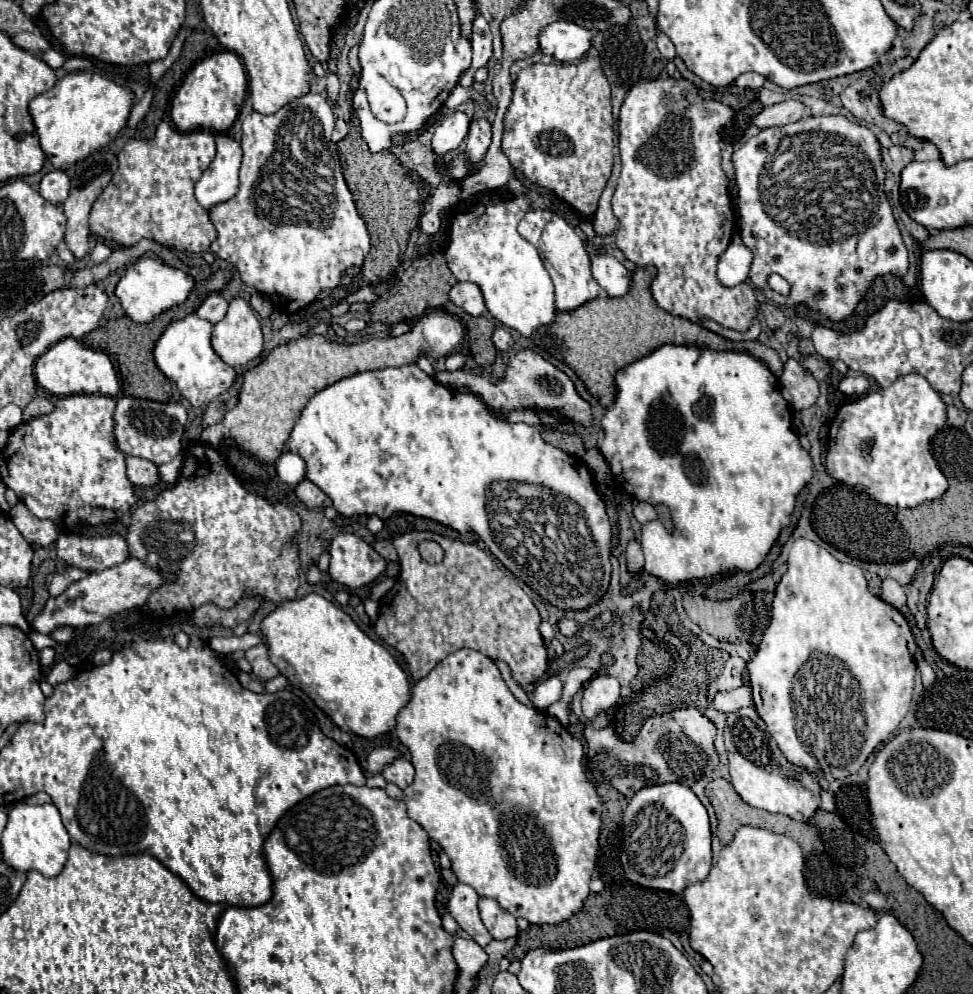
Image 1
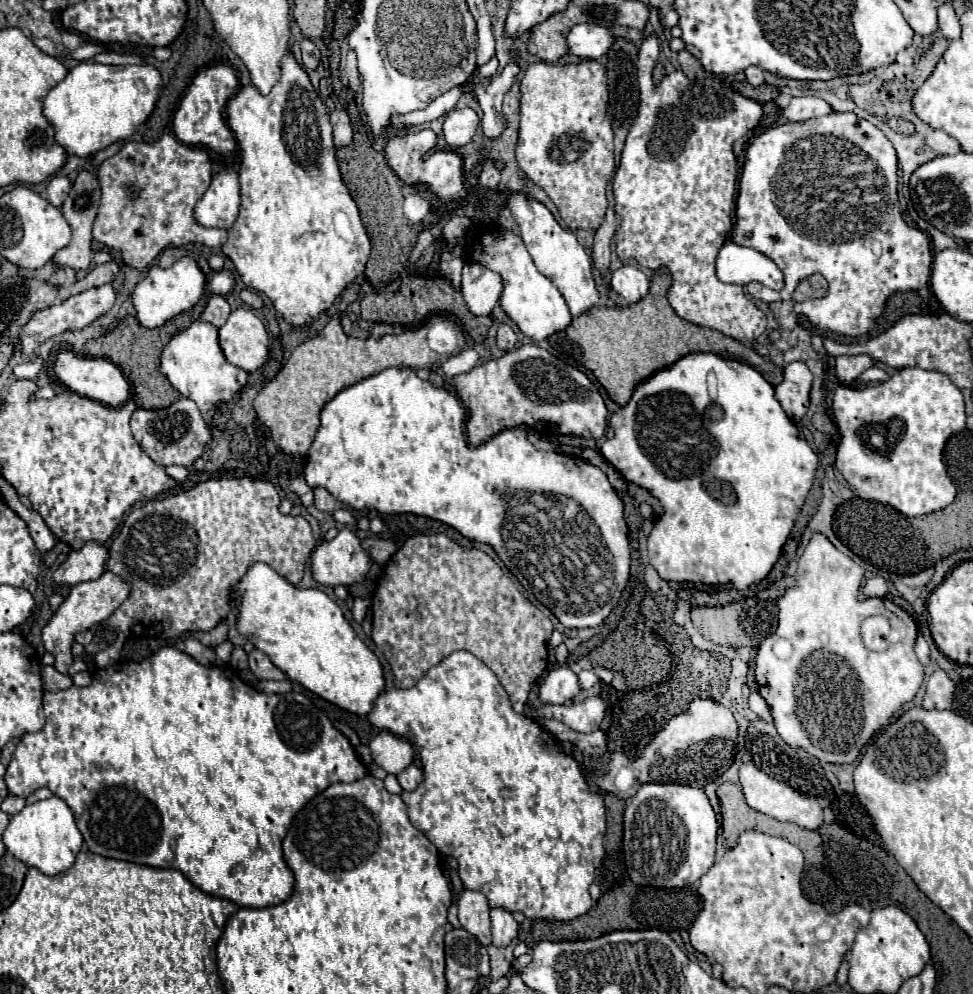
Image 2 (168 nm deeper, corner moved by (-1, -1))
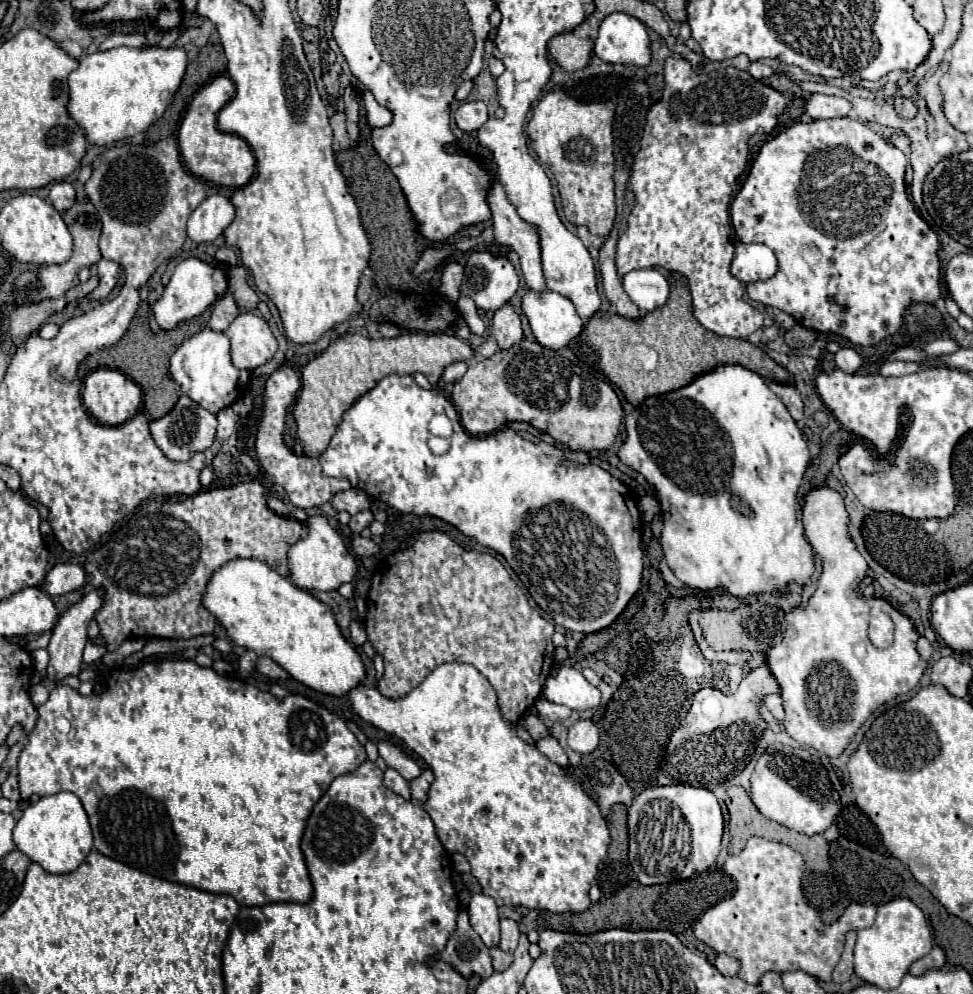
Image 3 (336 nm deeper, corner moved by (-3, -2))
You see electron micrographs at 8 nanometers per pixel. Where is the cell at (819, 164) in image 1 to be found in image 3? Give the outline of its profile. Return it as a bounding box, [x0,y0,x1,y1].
[730,117,940,345]

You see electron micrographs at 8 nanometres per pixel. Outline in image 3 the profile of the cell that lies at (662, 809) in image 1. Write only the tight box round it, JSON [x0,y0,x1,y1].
[628,787,724,885]

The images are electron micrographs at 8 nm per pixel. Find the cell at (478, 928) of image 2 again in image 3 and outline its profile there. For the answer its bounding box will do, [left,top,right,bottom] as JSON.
[468,893,500,947]

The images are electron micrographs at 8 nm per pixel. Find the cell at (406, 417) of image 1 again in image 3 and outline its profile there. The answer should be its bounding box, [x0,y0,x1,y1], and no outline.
[320,375,642,633]

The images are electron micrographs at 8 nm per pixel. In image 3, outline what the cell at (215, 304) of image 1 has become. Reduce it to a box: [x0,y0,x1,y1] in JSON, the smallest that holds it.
[208,291,240,331]

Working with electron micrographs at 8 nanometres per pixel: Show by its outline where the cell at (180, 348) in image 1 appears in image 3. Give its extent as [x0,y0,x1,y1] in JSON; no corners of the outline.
[170,327,250,413]

